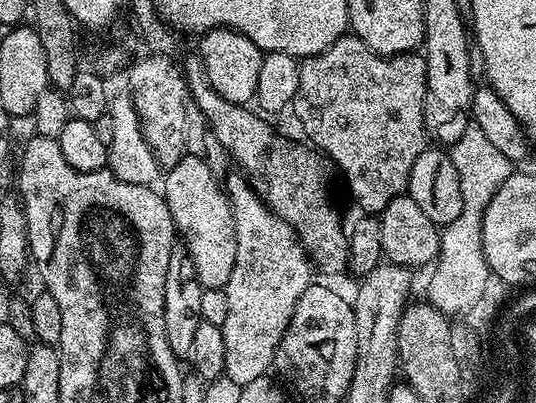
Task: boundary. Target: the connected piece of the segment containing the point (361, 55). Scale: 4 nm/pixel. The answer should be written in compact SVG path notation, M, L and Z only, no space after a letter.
M353 35L336 39L332 47L305 58L298 67L300 87L296 87L292 114L306 132L305 140L315 150L334 160L355 203L366 215L381 214L392 199L407 192L412 163L416 163L418 156L428 148L428 134L424 127L426 73L412 73L412 69L426 69L426 65L404 63L404 53L399 53L397 57L381 57Z

